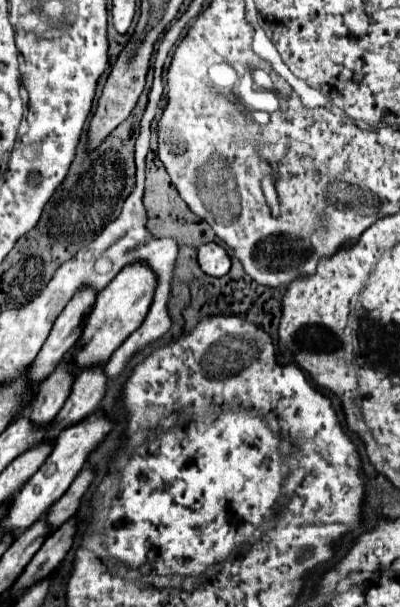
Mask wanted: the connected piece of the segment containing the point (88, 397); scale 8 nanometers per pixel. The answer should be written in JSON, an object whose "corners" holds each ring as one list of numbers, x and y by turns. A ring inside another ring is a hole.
{"corners":[[99,365,99,369,91,369,91,373,79,373,69,399,57,413,55,425,45,439,57,437,65,427,85,419,99,407,107,389,107,375,103,375,103,369,105,365]]}

